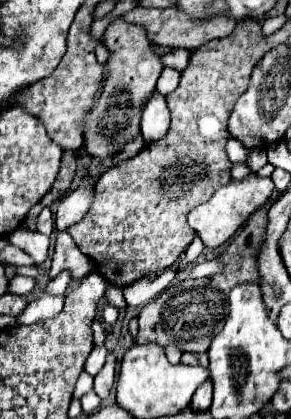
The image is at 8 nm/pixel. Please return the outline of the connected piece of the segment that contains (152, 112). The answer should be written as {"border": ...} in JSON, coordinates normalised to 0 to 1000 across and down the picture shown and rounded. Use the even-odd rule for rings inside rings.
{"border":[[[529,222],[488,265],[481,308],[488,308],[495,337],[502,341],[543,337],[550,327],[570,322],[577,298],[584,298],[584,270],[570,255],[570,236],[564,236],[564,227]]]}

